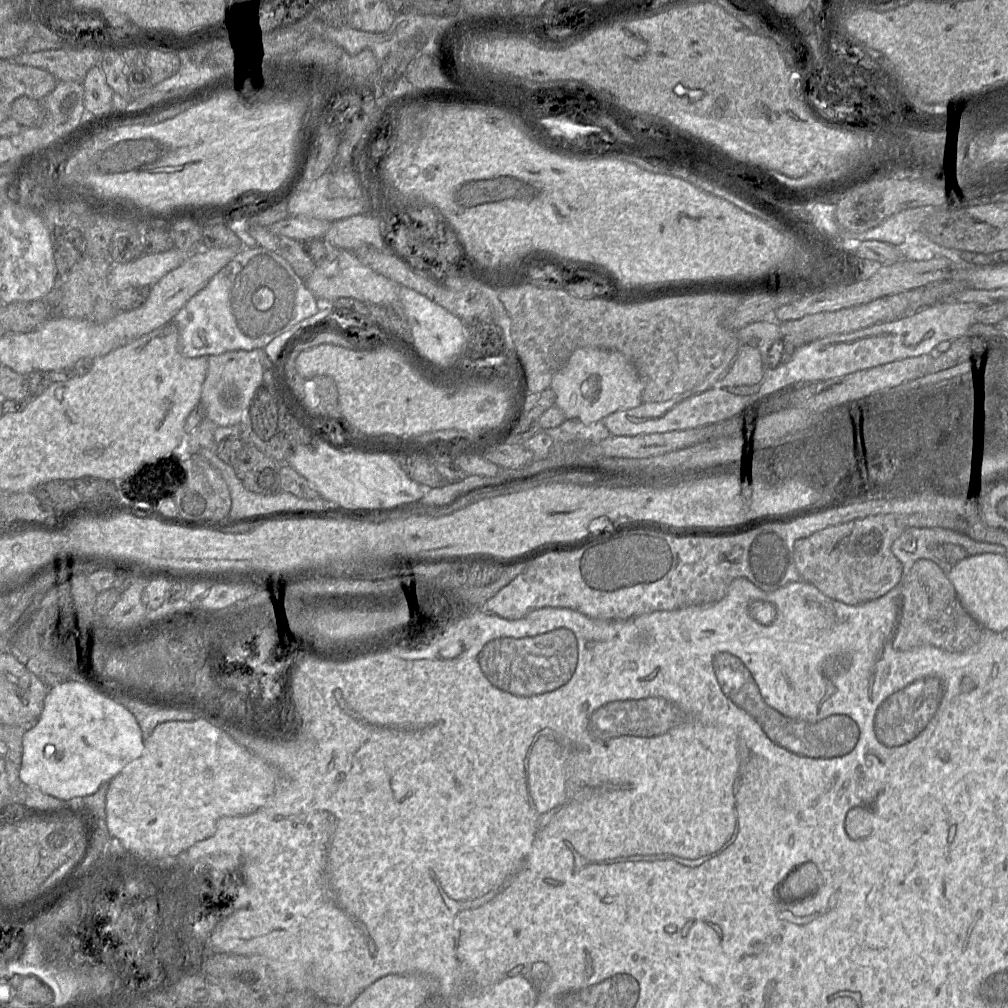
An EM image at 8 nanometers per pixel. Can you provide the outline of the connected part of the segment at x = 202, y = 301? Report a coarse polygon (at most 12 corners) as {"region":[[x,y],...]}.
{"region":[[242,248],[176,313],[184,356],[262,349],[322,303]]}

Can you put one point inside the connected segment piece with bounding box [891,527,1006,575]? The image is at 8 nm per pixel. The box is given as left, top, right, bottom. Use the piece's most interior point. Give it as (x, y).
(913, 544)

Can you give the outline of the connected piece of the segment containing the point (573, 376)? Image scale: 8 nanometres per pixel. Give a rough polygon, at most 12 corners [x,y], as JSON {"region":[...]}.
{"region":[[576,349],[550,388],[584,424],[642,404],[644,381],[617,350]]}

